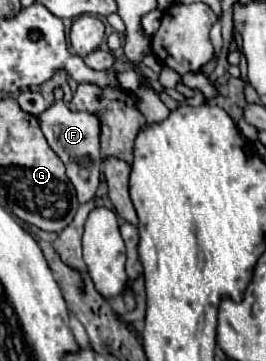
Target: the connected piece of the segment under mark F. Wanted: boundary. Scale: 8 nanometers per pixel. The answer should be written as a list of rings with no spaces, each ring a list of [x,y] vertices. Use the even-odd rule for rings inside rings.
[[[58,88],[54,92],[56,102],[42,112],[40,126],[42,132],[50,144],[50,148],[60,156],[60,160],[66,166],[66,176],[76,188],[76,196],[80,204],[86,204],[88,200],[94,198],[98,184],[100,184],[100,170],[102,170],[102,160],[100,160],[100,122],[94,114],[88,112],[72,112],[68,106],[62,102],[62,90]]]

